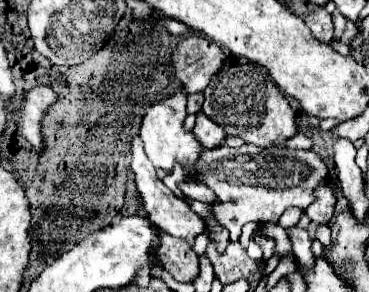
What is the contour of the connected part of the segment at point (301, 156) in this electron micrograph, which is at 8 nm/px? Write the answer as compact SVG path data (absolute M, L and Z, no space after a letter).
M242 145L238 149L206 149L194 169L198 171L196 177L220 199L218 205L212 205L212 211L218 223L230 231L232 241L240 239L242 227L250 221L278 221L288 207L308 209L314 201L314 189L318 185L330 185L330 169L318 153L288 147L262 149L256 145Z

